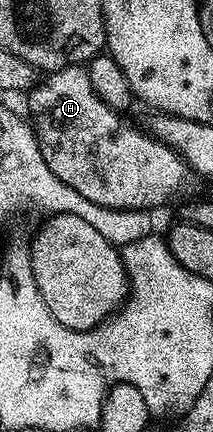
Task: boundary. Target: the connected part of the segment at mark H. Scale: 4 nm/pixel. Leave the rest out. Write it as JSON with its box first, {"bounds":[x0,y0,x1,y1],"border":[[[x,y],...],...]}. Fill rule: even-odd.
{"bounds":[29,65,196,211],"border":[[[65,65],[63,69],[47,72],[29,90],[29,97],[30,113],[34,116],[32,128],[38,139],[40,154],[49,170],[57,179],[63,180],[80,195],[84,195],[85,199],[102,208],[157,211],[161,205],[188,192],[190,184],[196,180],[195,174],[179,153],[157,141],[139,126],[138,130],[136,126],[122,121],[123,114],[119,110],[108,107],[108,103],[100,100],[96,91],[92,91],[92,83],[82,65]]]}

